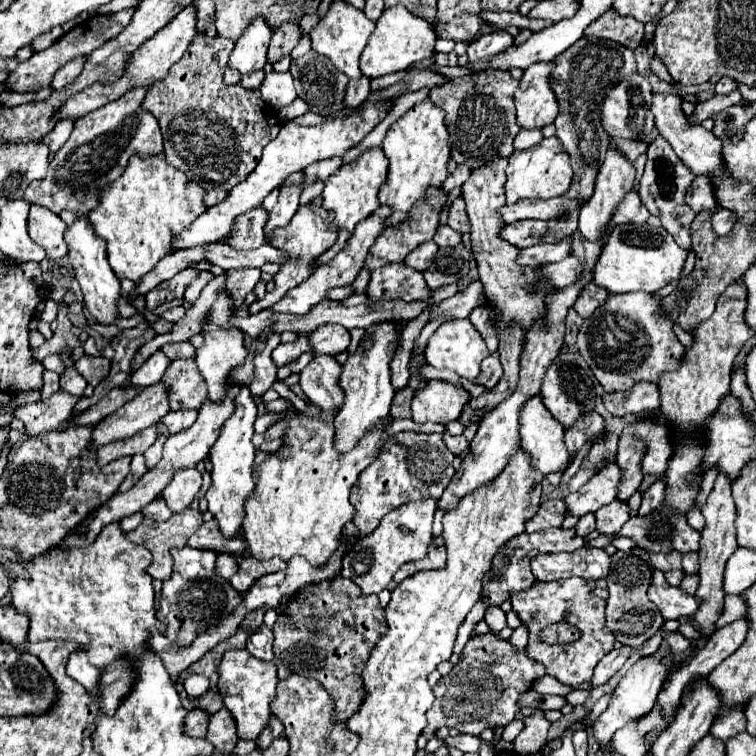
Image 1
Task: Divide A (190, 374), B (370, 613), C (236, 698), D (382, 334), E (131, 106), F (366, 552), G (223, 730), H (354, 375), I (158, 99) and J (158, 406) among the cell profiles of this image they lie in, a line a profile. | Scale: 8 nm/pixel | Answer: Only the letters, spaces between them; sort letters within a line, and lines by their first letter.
A
B
C
D H
E
F
G
I
J

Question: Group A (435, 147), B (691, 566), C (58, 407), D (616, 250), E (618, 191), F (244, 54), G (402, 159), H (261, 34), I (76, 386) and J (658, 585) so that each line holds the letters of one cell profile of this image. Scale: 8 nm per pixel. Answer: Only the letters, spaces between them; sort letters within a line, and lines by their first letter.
A G
B
C
D
E
F H
I
J

